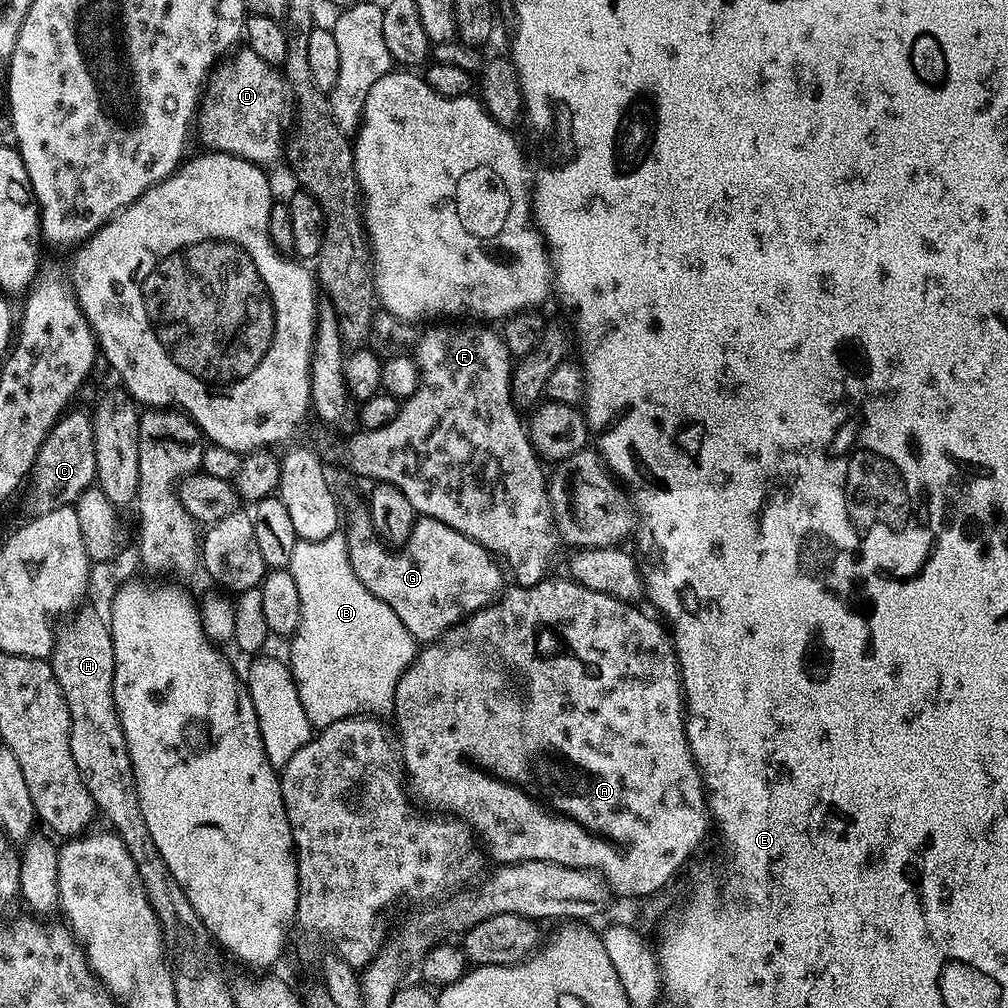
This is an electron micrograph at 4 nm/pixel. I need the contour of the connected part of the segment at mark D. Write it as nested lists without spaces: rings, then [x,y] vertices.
[[[244,46],[235,53],[234,58],[217,63],[212,75],[208,77],[198,113],[198,140],[200,136],[205,149],[229,152],[255,164],[269,166],[268,164],[274,163],[283,152],[285,155],[284,127],[291,120],[293,123],[294,93],[287,76],[279,67],[270,62],[262,62],[262,58],[258,58],[258,54],[254,54],[252,48]]]

